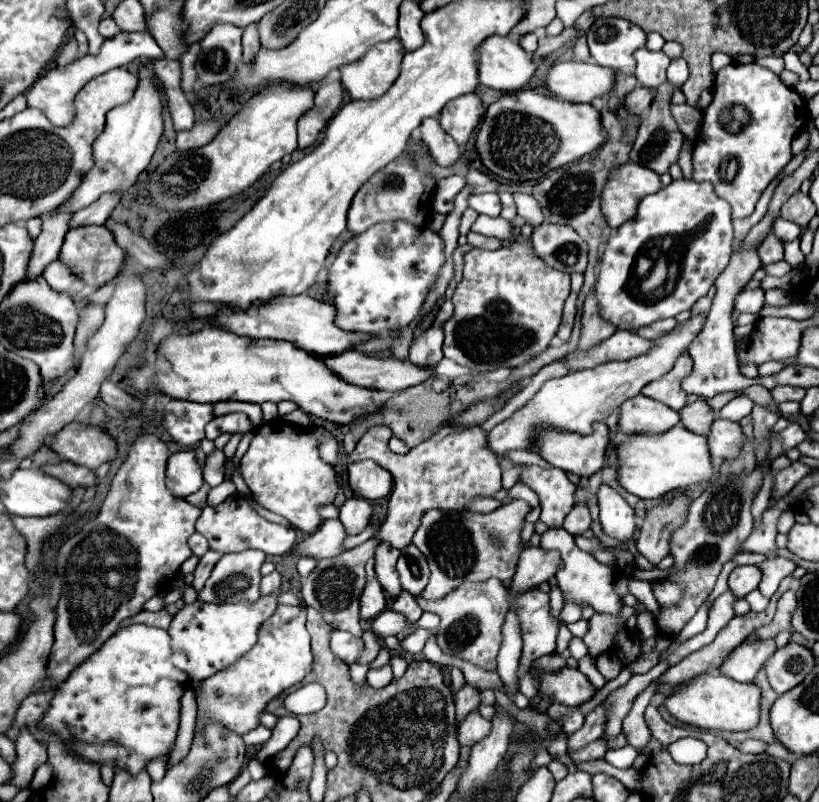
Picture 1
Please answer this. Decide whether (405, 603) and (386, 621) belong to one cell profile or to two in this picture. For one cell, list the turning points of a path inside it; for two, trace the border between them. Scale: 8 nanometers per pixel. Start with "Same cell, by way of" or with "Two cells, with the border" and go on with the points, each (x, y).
Two cells, with the border (388, 608), (392, 612), (397, 612), (399, 615), (405, 616), (407, 623), (410, 623), (412, 626)

